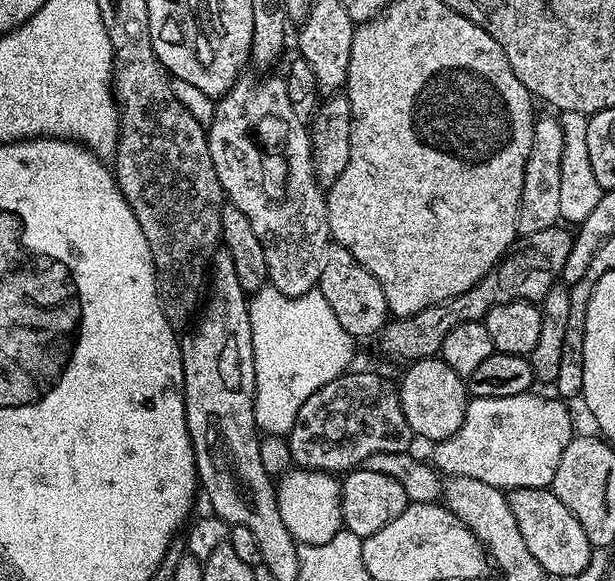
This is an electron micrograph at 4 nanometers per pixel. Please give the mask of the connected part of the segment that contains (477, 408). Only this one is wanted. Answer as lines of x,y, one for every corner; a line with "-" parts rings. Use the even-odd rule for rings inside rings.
537,392
502,396
502,400
472,398
462,428
431,447
431,465
444,476
470,476
502,491
551,487
566,444
574,436
572,418
559,397
543,398

